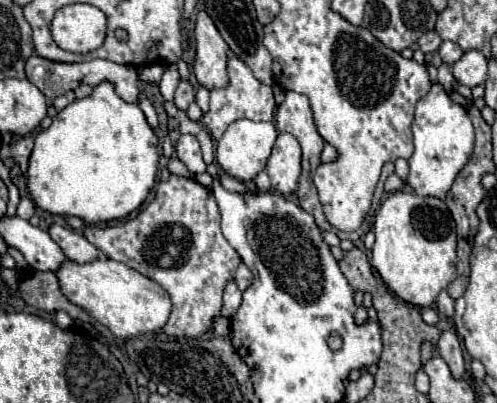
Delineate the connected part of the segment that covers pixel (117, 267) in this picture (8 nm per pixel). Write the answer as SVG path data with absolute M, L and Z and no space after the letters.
M98 257L84 265L64 261L62 267L56 271L56 277L66 299L82 307L90 317L108 327L116 337L128 339L144 333L154 333L162 329L170 317L170 297L158 283L140 275L132 267L108 257Z

